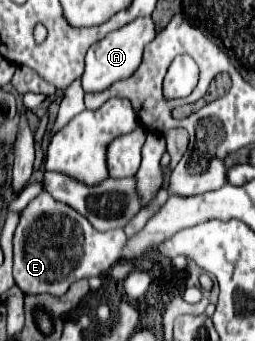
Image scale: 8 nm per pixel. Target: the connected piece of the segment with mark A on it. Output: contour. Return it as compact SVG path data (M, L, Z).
M138 18L126 26L122 26L120 30L110 32L104 40L100 40L98 44L90 46L88 54L86 54L86 70L82 74L82 88L86 94L94 94L94 92L104 92L106 88L110 88L116 80L128 78L142 62L142 52L144 46L154 40L156 32L154 32L154 22L152 18Z

